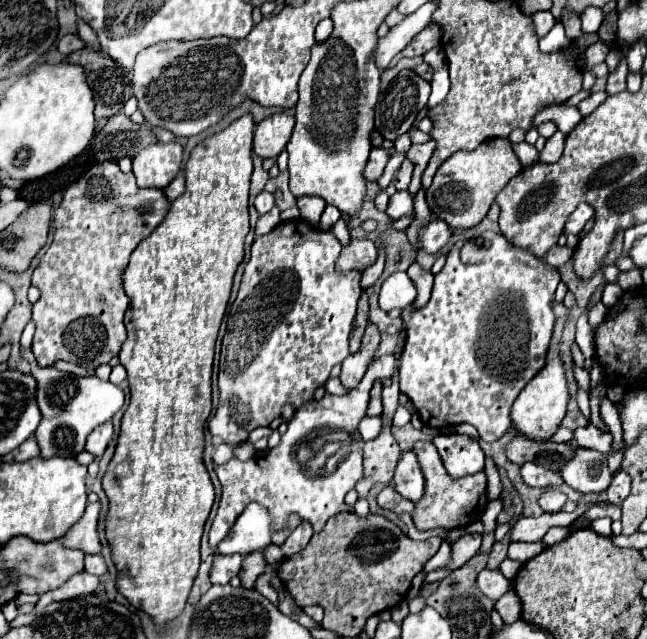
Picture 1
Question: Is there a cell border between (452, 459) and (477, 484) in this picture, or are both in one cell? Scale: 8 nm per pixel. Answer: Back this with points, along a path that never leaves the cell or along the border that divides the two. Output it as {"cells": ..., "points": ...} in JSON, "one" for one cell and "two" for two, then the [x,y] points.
{"cells":"two","points":[[432,441],[439,452],[447,473],[451,477],[460,479],[461,477],[484,470]]}

